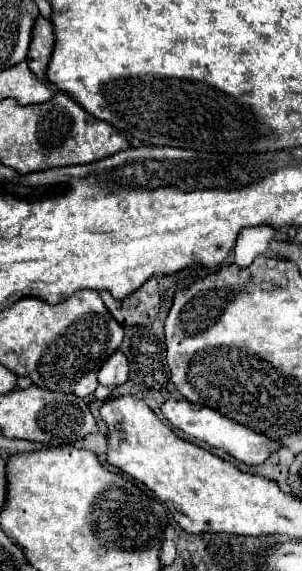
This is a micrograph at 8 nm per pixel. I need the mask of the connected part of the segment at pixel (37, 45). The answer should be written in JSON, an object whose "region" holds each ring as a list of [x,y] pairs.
{"region":[[[42,17],[36,19],[34,23],[34,35],[32,35],[32,43],[30,43],[30,51],[28,51],[28,67],[32,69],[32,73],[46,83],[46,87],[54,89],[54,83],[48,81],[46,77],[46,69],[50,63],[50,55],[54,51],[54,25]]]}

